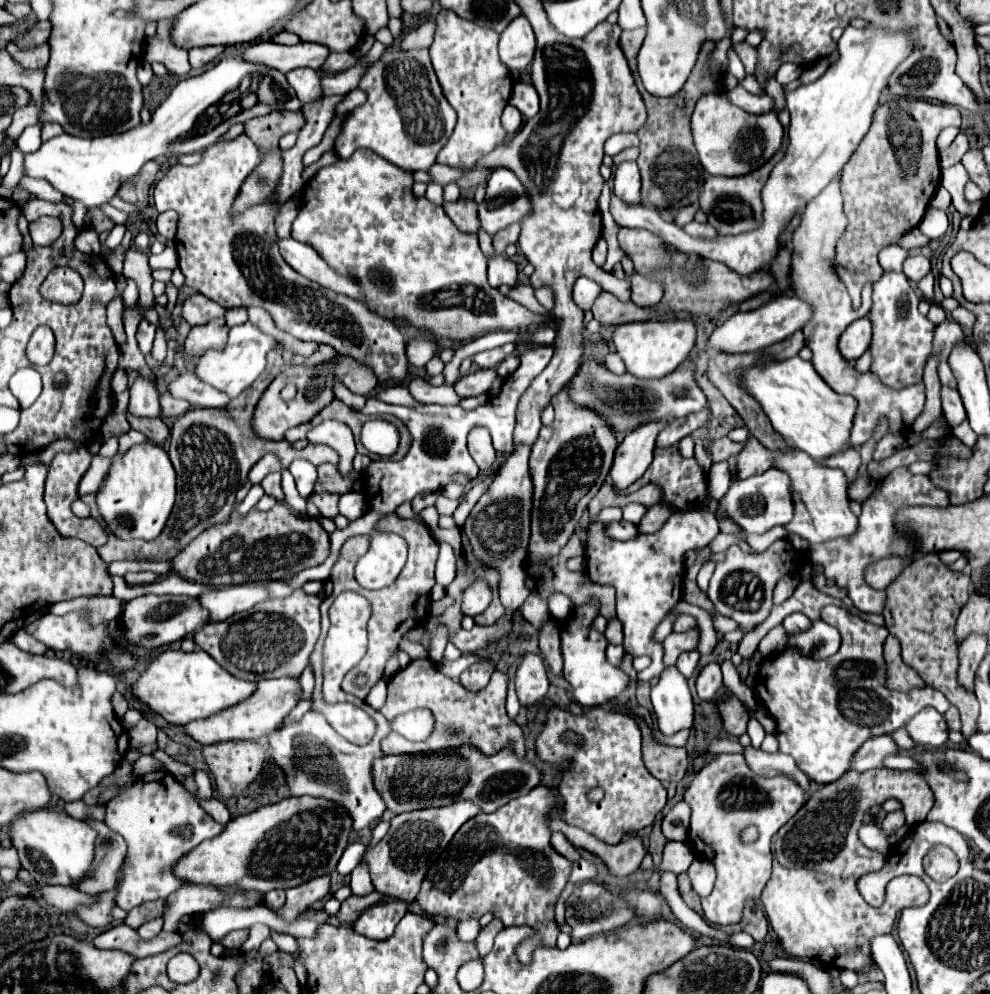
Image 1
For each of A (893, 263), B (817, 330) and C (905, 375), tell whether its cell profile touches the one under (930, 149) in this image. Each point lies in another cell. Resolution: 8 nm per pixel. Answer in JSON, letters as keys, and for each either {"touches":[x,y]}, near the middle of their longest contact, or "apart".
{"A":{"touches":[880,252]},"B":{"touches":[836,248]},"C":{"touches":[879,277]}}

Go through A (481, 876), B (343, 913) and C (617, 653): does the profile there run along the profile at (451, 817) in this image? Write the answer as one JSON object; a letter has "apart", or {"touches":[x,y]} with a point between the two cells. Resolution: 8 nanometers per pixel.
{"A":{"touches":[442,852]},"B":{"touches":[380,893]},"C":"apart"}

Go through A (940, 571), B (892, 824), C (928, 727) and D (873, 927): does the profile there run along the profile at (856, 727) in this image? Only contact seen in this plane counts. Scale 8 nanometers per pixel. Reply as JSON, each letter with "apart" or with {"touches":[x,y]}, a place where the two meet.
{"A":{"touches":[939,692]},"B":"apart","C":{"touches":[921,710]},"D":{"touches":[835,780]}}

